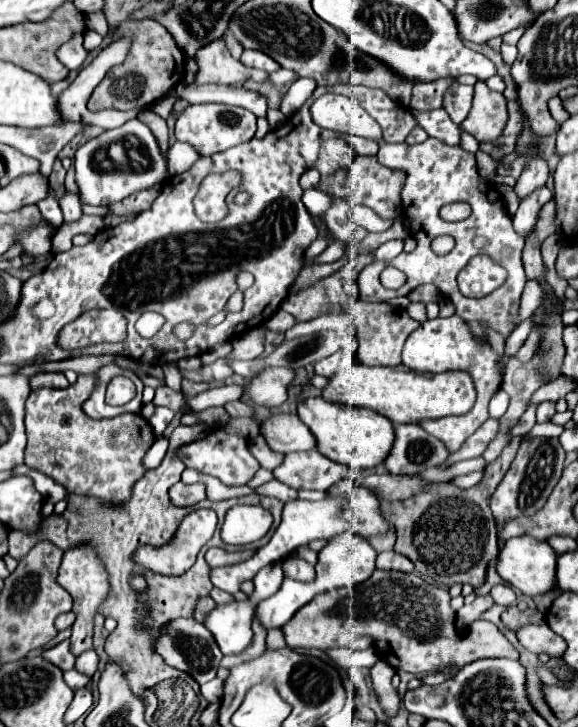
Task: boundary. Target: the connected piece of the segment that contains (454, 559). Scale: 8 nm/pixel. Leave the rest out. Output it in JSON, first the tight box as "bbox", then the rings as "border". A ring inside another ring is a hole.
{"bbox":[379,436,521,588],"border":[[[519,436],[511,438],[511,442],[505,446],[501,456],[485,466],[481,482],[473,488],[463,490],[463,488],[441,482],[441,484],[433,484],[433,488],[429,488],[429,492],[421,492],[421,496],[413,496],[413,500],[401,500],[401,504],[385,504],[383,500],[379,500],[381,516],[385,516],[385,520],[389,520],[389,524],[393,524],[397,528],[395,550],[401,552],[403,556],[407,556],[415,564],[415,570],[423,578],[429,578],[433,584],[445,584],[445,586],[471,584],[473,588],[479,588],[483,584],[489,560],[495,560],[499,554],[497,530],[495,530],[495,520],[493,520],[493,514],[489,508],[489,498],[491,498],[491,492],[497,488],[497,484],[503,480],[505,472],[509,470],[511,462],[517,454],[519,442],[521,442]]]}

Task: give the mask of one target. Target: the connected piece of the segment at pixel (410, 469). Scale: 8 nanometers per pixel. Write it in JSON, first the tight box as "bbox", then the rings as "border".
{"bbox":[383,424,449,474],"border":[[[419,424],[395,426],[395,442],[383,466],[393,474],[415,474],[445,462],[449,452],[441,440],[429,436]]]}

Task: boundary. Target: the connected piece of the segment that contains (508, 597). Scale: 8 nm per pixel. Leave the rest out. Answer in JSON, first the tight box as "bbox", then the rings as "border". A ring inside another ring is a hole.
{"bbox":[491,584,515,606],"border":[[[499,584],[491,590],[491,596],[495,600],[495,604],[501,604],[501,606],[511,606],[515,602],[515,592],[507,586],[507,584]]]}

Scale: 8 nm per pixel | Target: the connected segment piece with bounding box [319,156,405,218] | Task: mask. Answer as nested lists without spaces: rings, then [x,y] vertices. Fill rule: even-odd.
[[[357,156],[353,166],[349,170],[337,170],[333,176],[321,178],[319,182],[319,190],[325,190],[329,194],[333,194],[335,198],[345,198],[351,206],[355,204],[363,204],[367,208],[371,208],[375,214],[379,214],[381,218],[399,218],[401,216],[401,186],[403,186],[403,174],[401,172],[393,172],[385,166],[381,166],[377,162],[375,156]]]

